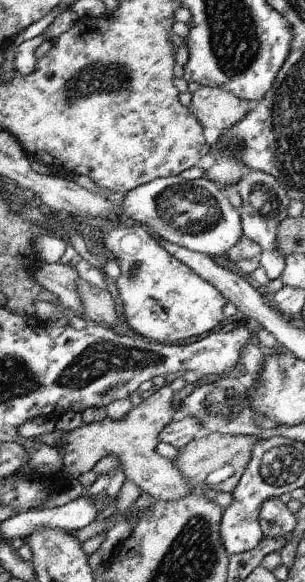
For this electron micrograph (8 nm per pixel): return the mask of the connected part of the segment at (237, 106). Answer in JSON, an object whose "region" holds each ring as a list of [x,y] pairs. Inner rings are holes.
{"region":[[[201,87],[191,93],[186,108],[202,127],[225,131],[242,119],[250,102],[238,99],[230,92],[217,87]]]}

